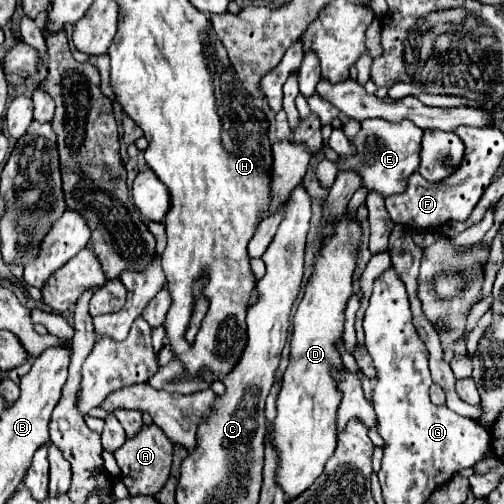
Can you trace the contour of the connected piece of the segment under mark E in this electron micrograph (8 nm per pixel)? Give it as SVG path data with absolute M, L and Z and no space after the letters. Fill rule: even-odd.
M364 120L362 130L352 140L358 148L358 154L346 162L338 162L338 170L354 168L362 174L362 186L368 190L380 192L384 198L396 192L402 192L408 184L408 176L418 168L422 130L412 124L412 120L388 122L388 120Z

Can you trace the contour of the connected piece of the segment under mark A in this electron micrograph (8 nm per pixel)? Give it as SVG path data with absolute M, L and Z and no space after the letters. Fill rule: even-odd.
M156 424L142 426L142 430L136 436L126 438L124 446L114 452L114 458L120 466L122 482L126 484L130 496L140 496L140 494L156 496L162 490L162 486L170 476L172 450L174 450L174 442L168 436L164 436L164 432Z

